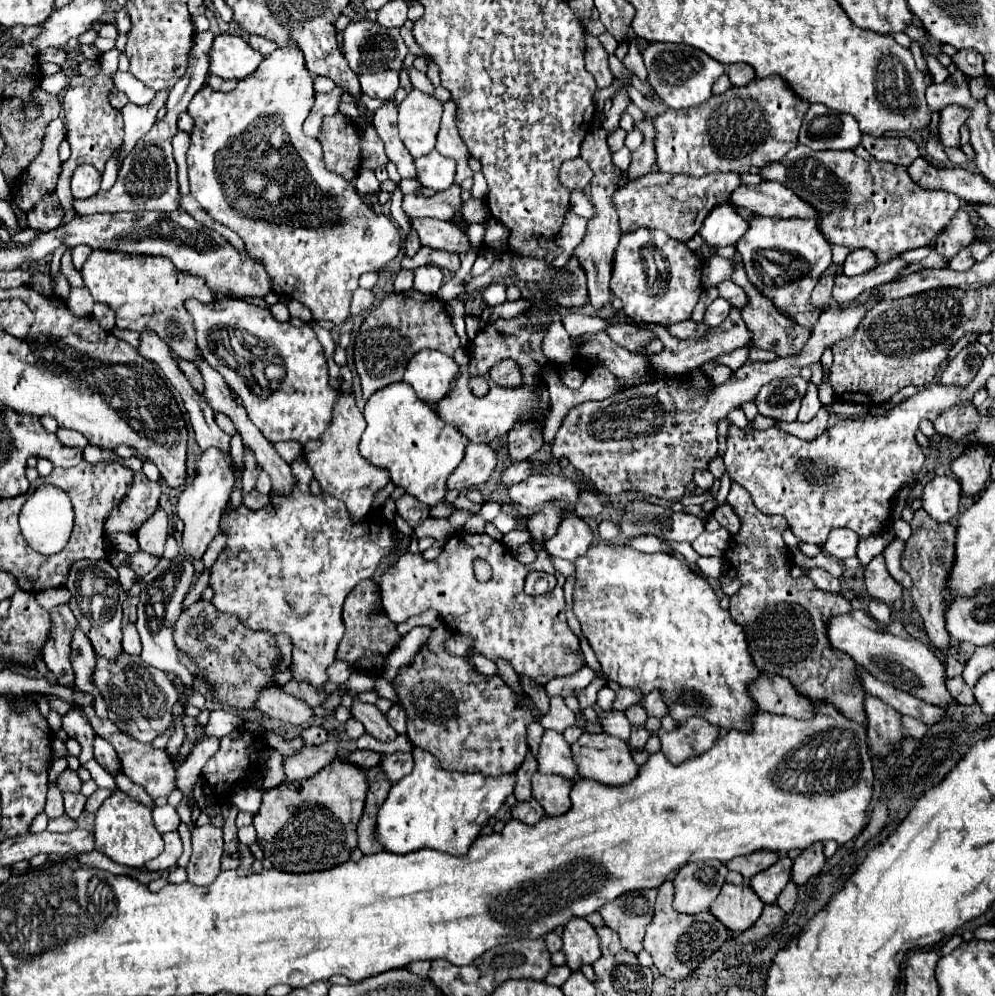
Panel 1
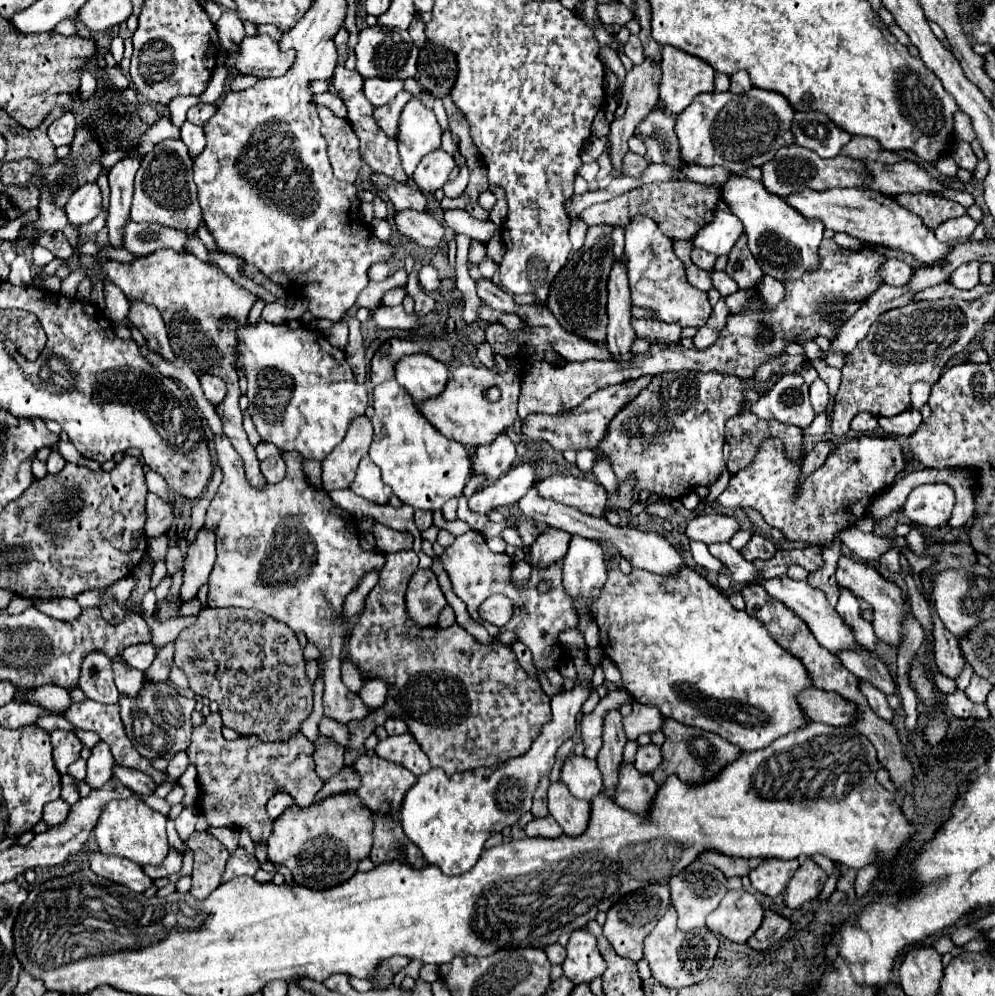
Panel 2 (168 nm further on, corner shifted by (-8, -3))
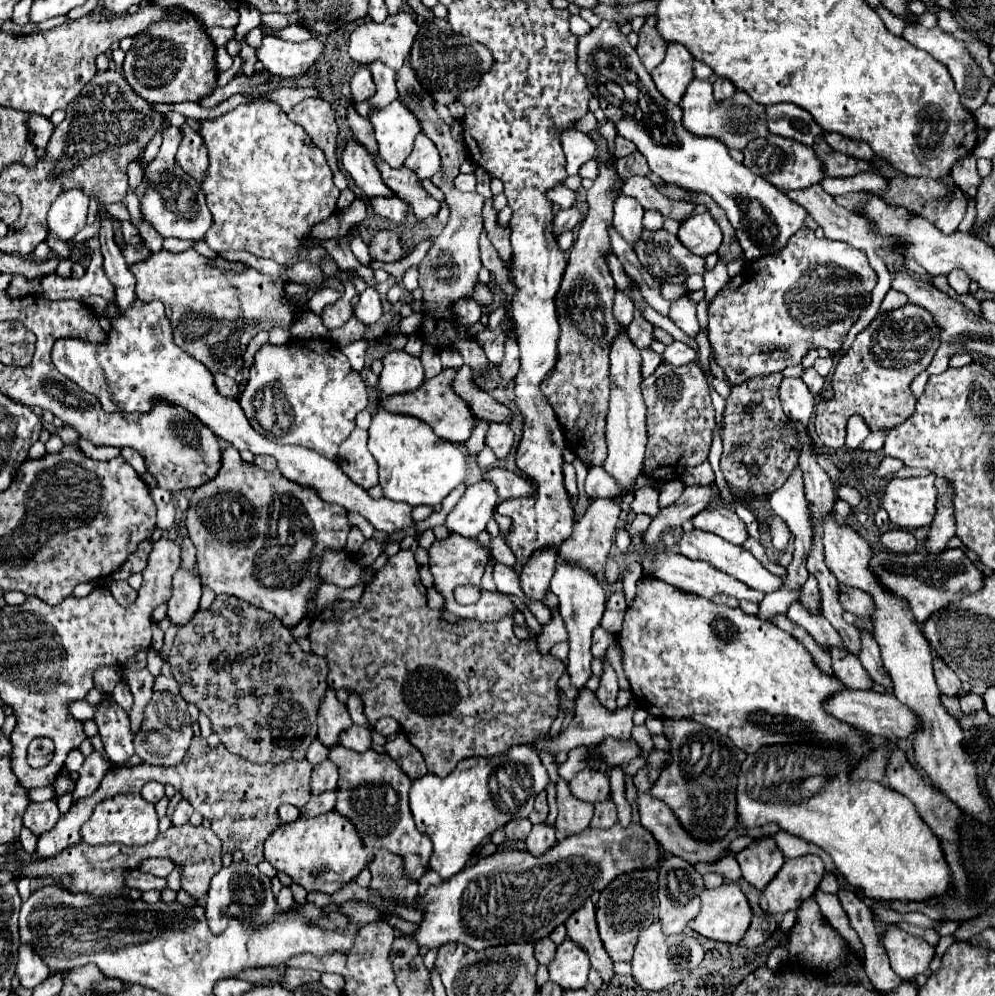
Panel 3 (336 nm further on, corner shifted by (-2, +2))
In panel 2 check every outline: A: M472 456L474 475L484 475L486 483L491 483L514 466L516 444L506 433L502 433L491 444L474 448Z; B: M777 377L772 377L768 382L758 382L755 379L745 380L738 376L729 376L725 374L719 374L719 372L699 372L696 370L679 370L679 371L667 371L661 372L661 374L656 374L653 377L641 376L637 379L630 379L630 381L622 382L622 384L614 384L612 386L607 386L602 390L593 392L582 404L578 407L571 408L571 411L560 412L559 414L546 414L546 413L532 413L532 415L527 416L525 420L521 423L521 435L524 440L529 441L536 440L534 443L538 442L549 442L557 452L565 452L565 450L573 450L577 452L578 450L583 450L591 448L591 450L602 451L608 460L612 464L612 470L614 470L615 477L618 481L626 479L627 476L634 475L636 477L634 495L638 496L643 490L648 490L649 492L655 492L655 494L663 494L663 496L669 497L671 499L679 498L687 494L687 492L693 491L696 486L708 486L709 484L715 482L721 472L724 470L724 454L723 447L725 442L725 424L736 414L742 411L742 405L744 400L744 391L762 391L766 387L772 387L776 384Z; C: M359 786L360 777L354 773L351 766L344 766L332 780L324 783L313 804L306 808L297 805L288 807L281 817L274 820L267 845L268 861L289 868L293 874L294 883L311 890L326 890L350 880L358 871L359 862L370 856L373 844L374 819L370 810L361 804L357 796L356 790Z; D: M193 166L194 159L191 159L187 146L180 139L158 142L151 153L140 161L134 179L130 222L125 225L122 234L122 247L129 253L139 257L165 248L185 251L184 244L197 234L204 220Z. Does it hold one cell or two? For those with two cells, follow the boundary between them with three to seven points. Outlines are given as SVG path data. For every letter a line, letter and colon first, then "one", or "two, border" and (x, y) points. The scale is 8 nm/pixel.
A: one
B: two, border (651, 377), (649, 383), (610, 420), (607, 425), (606, 435), (599, 442), (597, 449)
C: two, border (355, 791), (329, 795), (314, 803)
D: two, border (130, 221), (159, 223), (165, 227), (179, 229), (190, 237)

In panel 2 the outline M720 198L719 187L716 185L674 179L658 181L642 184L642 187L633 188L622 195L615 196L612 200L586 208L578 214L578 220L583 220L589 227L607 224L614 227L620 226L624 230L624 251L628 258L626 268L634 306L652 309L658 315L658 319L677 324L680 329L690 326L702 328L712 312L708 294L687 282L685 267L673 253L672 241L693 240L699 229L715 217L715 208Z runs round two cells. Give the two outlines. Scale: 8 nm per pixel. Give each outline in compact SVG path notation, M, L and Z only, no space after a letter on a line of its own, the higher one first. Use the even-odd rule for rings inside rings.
M666 180L650 184L642 184L642 187L633 188L624 194L615 196L612 200L595 204L578 214L578 220L583 220L589 227L599 224L620 226L624 228L629 220L636 215L645 215L651 218L661 231L671 241L693 240L703 225L715 217L716 206L720 200L719 187L716 185L699 184L688 180Z
M645 215L634 216L623 230L632 304L652 309L658 315L658 319L677 324L680 329L690 326L702 328L712 312L708 294L687 282L685 267L673 253L671 239L659 229L655 221Z

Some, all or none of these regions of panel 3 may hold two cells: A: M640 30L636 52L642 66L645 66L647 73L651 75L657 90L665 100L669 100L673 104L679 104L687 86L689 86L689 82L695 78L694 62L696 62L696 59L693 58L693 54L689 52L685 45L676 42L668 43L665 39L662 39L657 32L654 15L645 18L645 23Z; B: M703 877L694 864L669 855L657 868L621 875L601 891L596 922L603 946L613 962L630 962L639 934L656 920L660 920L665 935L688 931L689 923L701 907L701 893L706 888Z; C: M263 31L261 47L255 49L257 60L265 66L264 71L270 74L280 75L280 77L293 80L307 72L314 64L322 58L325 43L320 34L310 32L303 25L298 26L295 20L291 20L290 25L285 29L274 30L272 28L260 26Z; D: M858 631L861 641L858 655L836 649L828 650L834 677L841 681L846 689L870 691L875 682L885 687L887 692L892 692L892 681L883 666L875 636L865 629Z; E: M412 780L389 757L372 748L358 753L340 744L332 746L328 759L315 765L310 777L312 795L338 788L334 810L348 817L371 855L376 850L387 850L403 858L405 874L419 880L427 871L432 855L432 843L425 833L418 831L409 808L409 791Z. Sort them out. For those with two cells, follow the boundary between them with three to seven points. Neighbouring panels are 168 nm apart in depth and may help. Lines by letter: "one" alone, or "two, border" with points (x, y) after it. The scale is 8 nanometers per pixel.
A: two, border (668, 43), (662, 61), (649, 73)
B: two, border (657, 868), (656, 894), (659, 904), (658, 919)
C: two, border (264, 35), (271, 33), (292, 41), (320, 37)
D: two, border (858, 655), (861, 666), (873, 682)
E: two, border (328, 759), (336, 766), (338, 787)

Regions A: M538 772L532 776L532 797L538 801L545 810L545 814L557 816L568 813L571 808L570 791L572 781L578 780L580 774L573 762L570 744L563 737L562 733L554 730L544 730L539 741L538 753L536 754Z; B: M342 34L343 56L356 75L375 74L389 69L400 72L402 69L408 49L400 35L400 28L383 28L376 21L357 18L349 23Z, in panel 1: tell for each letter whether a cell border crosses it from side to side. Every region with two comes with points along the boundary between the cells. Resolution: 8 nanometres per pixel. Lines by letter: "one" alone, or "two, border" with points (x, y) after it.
A: two, border (538, 772), (559, 774), (571, 781)
B: one

